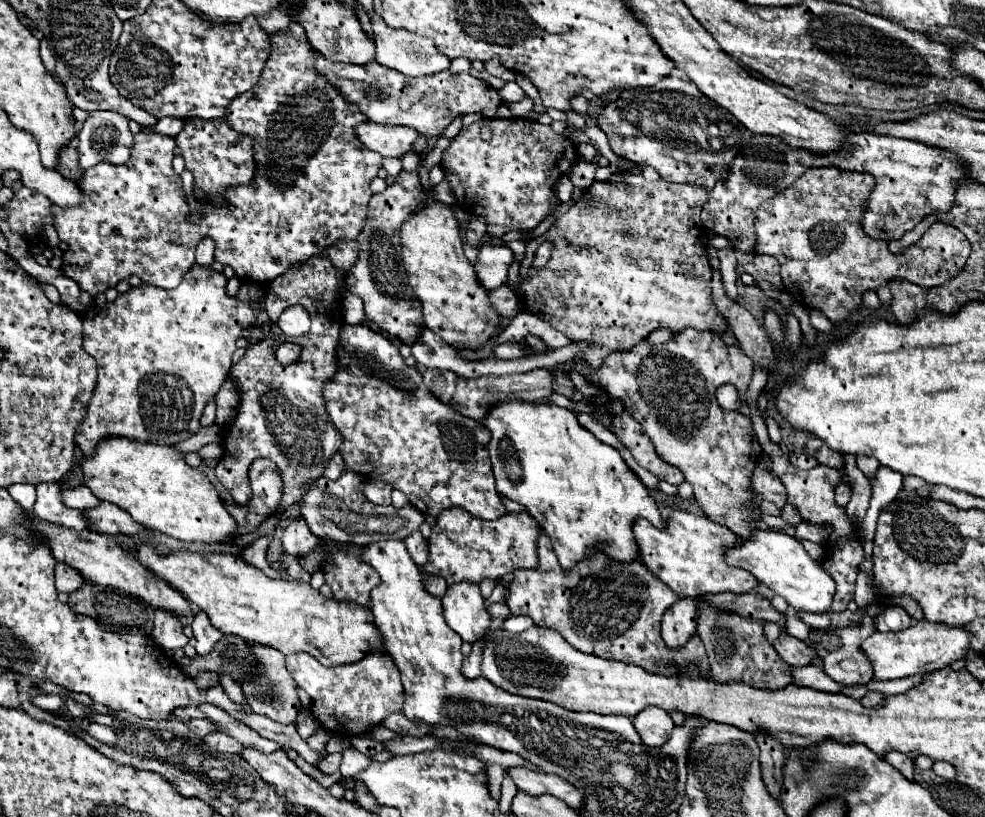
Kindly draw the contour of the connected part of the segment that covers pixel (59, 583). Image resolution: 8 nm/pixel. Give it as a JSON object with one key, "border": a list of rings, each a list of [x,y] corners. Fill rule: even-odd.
{"border":[[[56,564],[56,590],[58,592],[74,592],[84,584],[82,576],[66,564]]]}

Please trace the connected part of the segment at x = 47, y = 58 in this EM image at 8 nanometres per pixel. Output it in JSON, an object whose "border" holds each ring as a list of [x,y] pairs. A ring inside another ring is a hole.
{"border":[[[42,40],[42,52],[40,52],[40,56],[42,56],[42,62],[44,62],[44,66],[46,66],[48,74],[56,76],[56,74],[54,74],[54,66],[56,66],[56,60],[54,60],[54,54],[52,54],[52,50],[48,48],[48,40]]]}

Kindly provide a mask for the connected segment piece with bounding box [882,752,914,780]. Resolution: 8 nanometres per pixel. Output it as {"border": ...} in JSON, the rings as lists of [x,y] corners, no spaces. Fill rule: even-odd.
{"border":[[[890,752],[890,754],[884,754],[882,758],[886,762],[890,762],[890,766],[894,766],[896,770],[900,770],[908,780],[912,780],[912,776],[914,776],[914,762],[908,756],[904,756],[900,752]]]}

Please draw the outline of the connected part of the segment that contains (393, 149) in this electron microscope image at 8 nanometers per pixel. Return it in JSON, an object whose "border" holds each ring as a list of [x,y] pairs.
{"border":[[[364,122],[358,126],[358,138],[362,144],[384,158],[402,158],[404,154],[414,152],[418,132],[406,126],[382,126],[374,122]]]}

